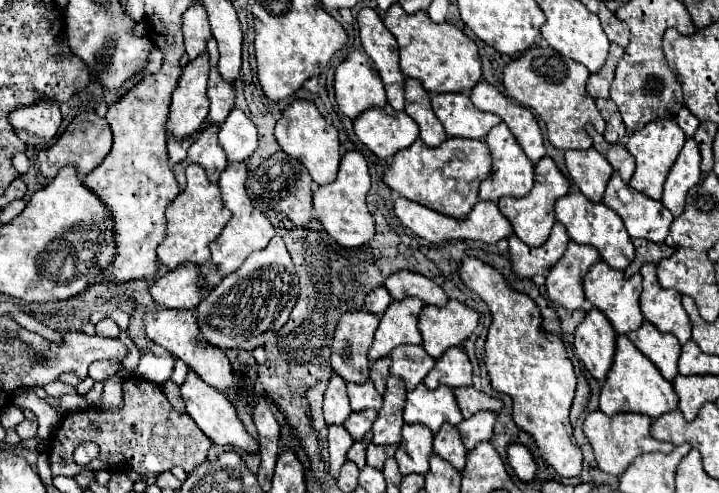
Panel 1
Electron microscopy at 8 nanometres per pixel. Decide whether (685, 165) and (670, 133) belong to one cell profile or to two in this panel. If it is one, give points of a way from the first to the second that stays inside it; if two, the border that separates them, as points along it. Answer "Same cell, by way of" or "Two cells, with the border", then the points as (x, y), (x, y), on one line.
Two cells, with the border (661, 201), (666, 178), (674, 162), (678, 159), (687, 137)

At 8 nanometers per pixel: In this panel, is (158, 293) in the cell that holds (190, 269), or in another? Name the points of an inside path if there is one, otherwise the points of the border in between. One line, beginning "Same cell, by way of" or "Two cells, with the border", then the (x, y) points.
Same cell, by way of (175, 285)

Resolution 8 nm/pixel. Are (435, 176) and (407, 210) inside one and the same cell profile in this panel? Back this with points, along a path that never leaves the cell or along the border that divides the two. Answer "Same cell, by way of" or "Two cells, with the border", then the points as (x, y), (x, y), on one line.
Two cells, with the border (396, 196), (423, 204), (432, 210), (436, 210), (436, 212), (440, 212), (440, 214), (457, 219), (467, 216), (479, 202), (479, 199)

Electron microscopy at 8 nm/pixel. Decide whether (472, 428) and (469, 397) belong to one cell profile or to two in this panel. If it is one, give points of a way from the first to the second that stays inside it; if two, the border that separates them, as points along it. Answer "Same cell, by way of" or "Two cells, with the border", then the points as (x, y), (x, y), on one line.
Two cells, with the border (465, 419), (471, 418), (474, 414), (476, 414), (476, 412), (479, 412), (480, 410), (491, 410), (492, 412), (497, 413)

